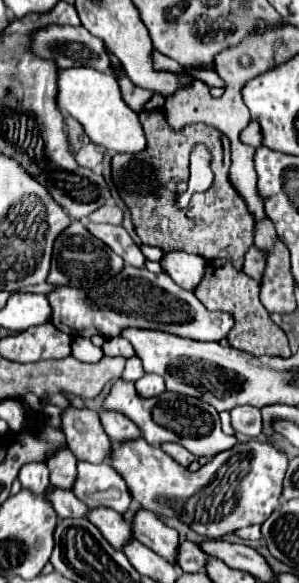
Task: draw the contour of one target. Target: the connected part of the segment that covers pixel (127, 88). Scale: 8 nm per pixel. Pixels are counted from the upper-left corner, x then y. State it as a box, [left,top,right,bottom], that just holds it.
[114,70,150,112]

